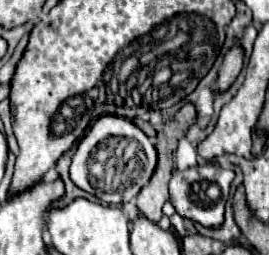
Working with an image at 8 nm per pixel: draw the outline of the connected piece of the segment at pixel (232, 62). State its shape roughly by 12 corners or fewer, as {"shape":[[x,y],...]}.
{"shape":[[232,46],[218,72],[216,92],[226,92],[244,62],[242,46]]}

